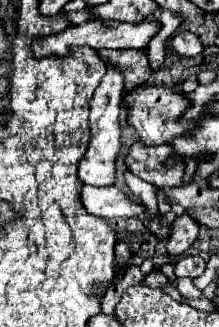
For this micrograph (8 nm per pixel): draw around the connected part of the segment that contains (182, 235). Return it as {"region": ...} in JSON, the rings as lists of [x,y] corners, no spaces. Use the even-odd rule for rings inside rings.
{"region":[[[187,213],[179,215],[171,225],[167,253],[169,255],[183,255],[197,239],[197,233],[199,233],[199,223],[195,223],[195,219],[191,219],[191,215],[187,215]]]}

